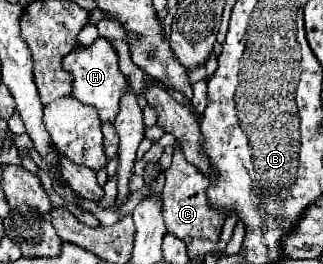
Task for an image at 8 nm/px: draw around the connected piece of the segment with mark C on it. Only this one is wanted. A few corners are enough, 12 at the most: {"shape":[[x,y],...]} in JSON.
{"shape":[[175,151],[162,192],[168,232],[220,240],[208,176]]}

